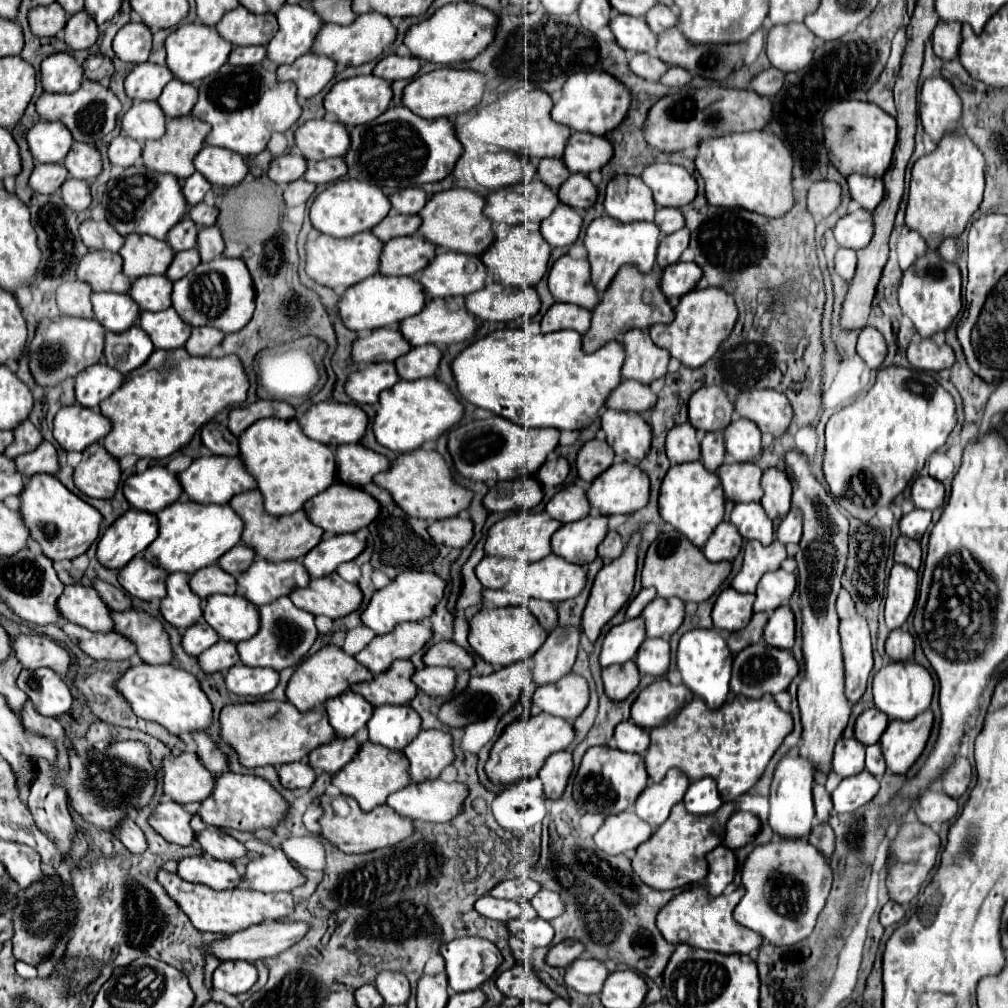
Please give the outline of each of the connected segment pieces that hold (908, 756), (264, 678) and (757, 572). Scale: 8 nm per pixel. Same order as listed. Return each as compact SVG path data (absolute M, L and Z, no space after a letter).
M930 710L918 714L912 722L890 722L880 738L882 754L886 766L894 774L906 774L908 768L918 760L922 754L930 730L932 730L934 716Z
M242 664L232 666L224 676L226 688L238 696L264 696L278 684L278 672L268 668L248 668Z
M758 540L746 542L744 548L744 562L740 572L732 580L732 588L738 592L754 592L760 578L780 568L780 562L786 558L786 548L780 546L780 542L772 542L770 546L760 544Z

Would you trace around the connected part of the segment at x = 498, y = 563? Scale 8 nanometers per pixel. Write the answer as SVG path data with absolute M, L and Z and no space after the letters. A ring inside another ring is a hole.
M484 556L474 568L474 574L484 588L502 588L506 584L506 576L510 568L512 568L512 560L508 558Z

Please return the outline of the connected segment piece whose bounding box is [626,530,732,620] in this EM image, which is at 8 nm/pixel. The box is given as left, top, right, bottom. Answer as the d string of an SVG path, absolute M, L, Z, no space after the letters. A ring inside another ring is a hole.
M676 530L670 532L662 532L648 548L646 560L644 560L644 568L642 568L642 590L640 594L628 604L626 608L626 618L636 618L642 614L642 610L646 608L646 604L650 600L656 598L656 592L660 598L680 598L682 602L704 602L708 600L718 588L720 584L726 580L726 576L730 574L732 564L730 562L708 562L702 554L700 548L692 546L682 534L678 534ZM650 586L654 586L656 590L652 590Z

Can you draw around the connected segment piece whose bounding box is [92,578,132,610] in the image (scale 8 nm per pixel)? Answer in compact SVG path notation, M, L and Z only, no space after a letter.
M96 578L96 580L92 582L92 586L94 586L94 590L98 592L98 596L104 600L104 604L106 604L110 610L128 610L128 608L132 608L130 598L128 598L122 590L114 588L112 584Z

